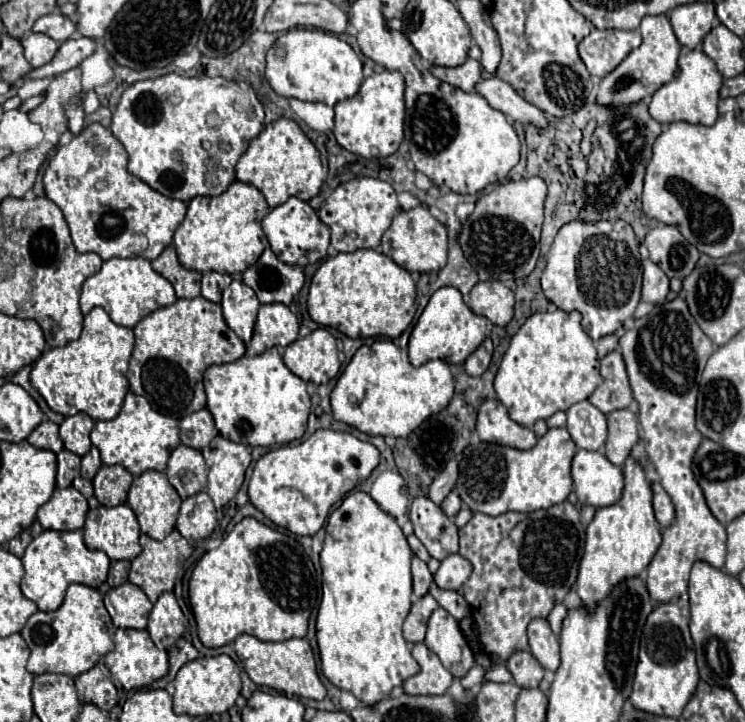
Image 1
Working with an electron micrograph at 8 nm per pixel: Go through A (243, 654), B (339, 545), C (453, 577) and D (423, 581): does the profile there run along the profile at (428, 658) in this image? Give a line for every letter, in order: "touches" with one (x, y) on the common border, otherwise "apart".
A: apart
B: touches (417, 664)
C: apart
D: apart

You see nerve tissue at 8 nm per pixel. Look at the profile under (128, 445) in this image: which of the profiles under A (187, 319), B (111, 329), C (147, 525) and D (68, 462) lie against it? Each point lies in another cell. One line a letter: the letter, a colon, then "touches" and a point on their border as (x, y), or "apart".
A: touches (152, 406)
B: touches (117, 413)
C: touches (150, 470)
D: apart

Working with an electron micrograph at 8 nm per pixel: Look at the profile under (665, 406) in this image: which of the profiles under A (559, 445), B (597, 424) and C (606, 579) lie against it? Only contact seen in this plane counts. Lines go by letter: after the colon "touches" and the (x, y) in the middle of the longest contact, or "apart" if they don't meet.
A: apart
B: apart
C: touches (655, 551)

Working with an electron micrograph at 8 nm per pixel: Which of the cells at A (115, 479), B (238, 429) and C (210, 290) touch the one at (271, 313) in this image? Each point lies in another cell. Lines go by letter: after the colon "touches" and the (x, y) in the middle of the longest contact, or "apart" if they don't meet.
A: apart
B: touches (264, 350)
C: apart

